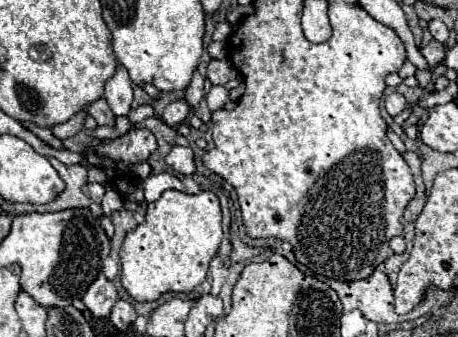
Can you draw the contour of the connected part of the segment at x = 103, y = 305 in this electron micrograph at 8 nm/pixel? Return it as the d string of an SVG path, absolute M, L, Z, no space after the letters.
M98 275L96 281L88 287L88 291L82 297L82 301L90 309L90 313L100 319L110 315L110 309L116 303L116 299L118 299L118 293L116 293L114 283L110 279L106 279L104 275Z

